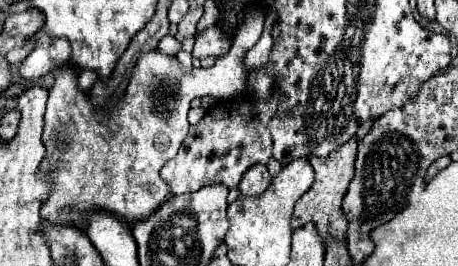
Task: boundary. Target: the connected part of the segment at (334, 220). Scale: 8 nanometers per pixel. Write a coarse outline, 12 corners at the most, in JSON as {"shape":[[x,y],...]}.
{"shape":[[358,139],[308,157],[316,179],[294,207],[292,227],[316,223],[344,239],[342,199],[354,179]]}

